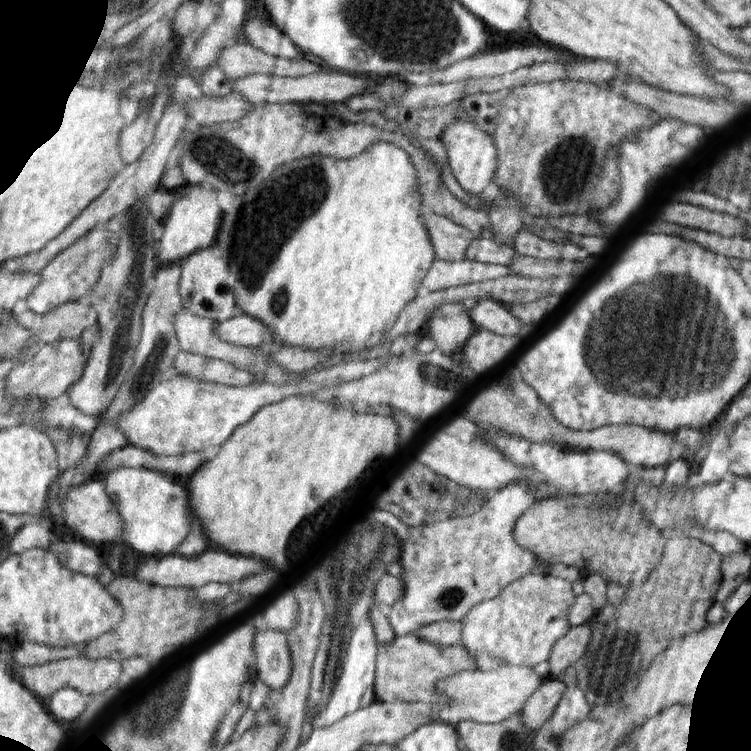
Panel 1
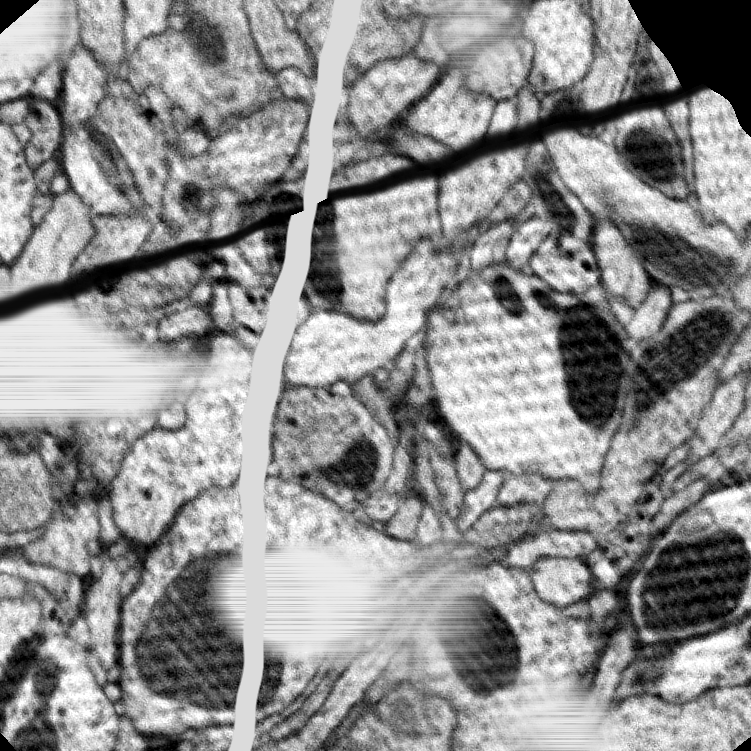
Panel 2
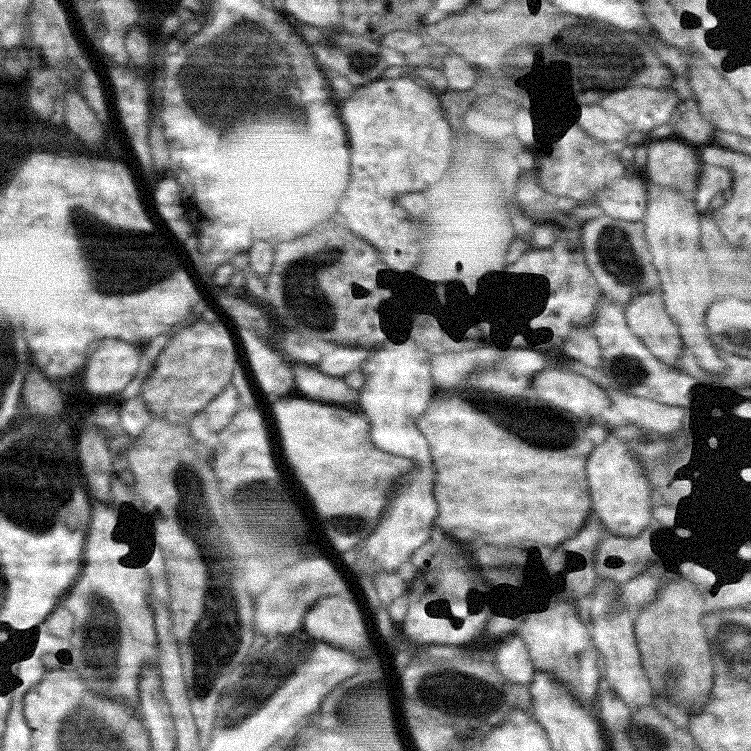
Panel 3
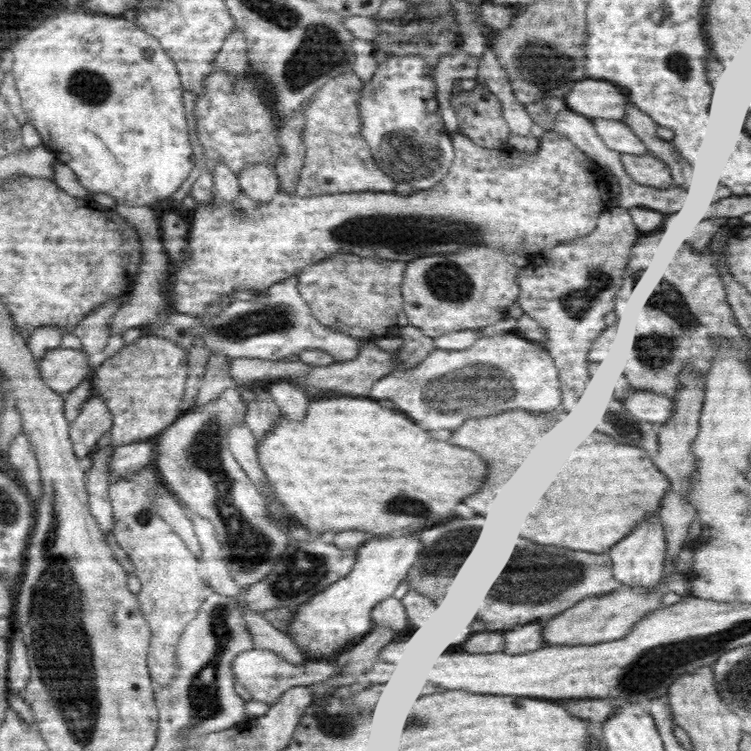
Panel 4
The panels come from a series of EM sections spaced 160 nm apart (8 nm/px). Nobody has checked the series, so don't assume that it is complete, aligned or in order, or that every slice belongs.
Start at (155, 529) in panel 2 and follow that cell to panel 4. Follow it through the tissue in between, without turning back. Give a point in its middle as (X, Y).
(413, 147)

